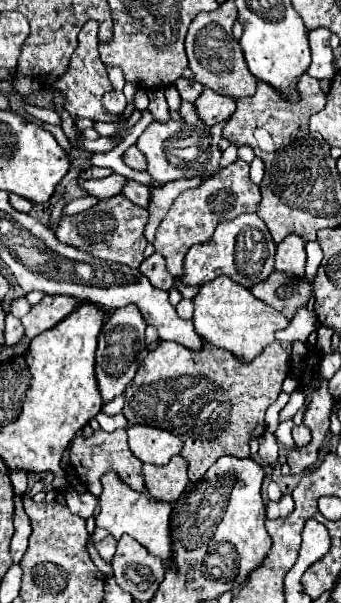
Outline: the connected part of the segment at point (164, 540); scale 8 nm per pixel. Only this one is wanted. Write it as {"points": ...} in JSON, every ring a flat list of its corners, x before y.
{"points":[[107,473,105,477,101,477,101,483,103,483,103,493,99,497,101,513,97,515,97,527,107,529,115,539,119,539,125,533,135,537,151,555,159,557,167,567,171,567,173,565,173,541,169,525,171,505,155,501,145,493,129,489,125,483,119,481,115,473]]}

